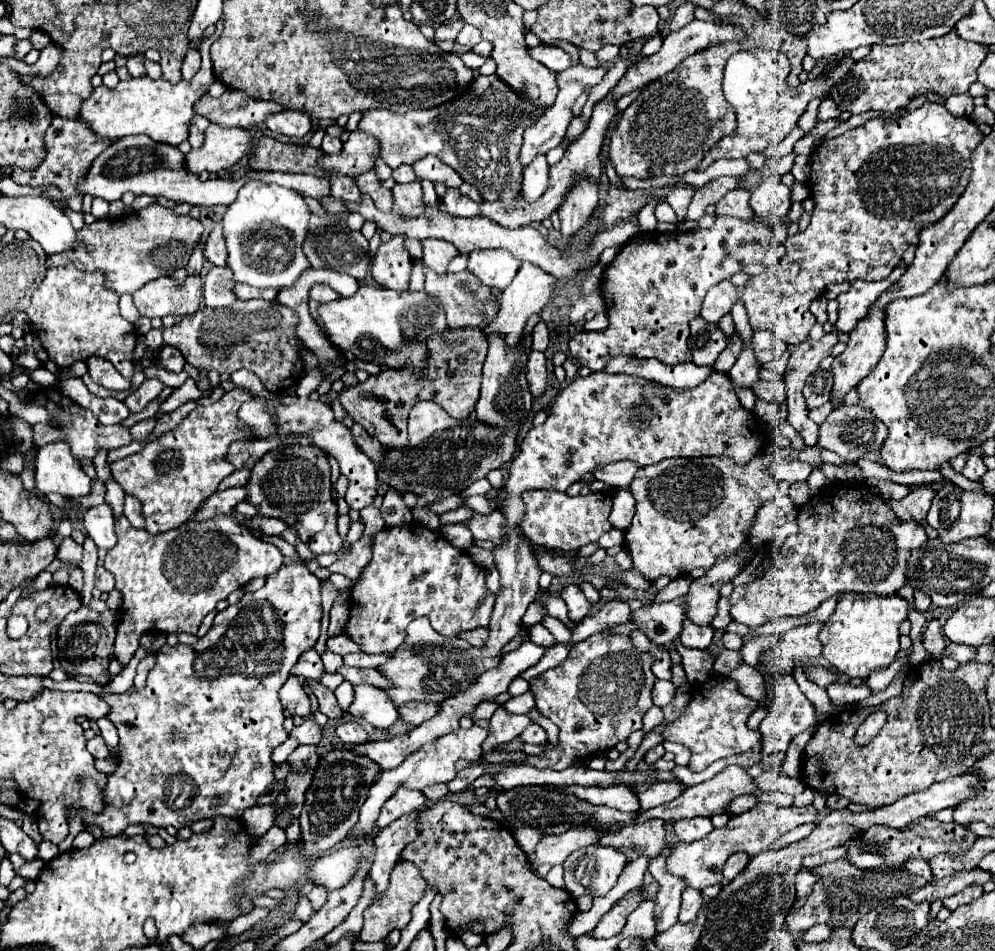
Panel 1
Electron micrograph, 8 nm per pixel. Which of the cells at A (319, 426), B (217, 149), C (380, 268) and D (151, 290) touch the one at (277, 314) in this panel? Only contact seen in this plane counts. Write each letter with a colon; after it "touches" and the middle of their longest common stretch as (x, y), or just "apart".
A: touches (299, 377)
B: apart
C: apart
D: touches (191, 313)

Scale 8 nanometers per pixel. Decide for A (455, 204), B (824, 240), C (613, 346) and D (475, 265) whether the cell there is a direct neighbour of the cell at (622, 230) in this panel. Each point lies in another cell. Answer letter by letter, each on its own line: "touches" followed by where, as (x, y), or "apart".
A: touches (461, 216)
B: apart
C: touches (630, 238)
D: touches (500, 248)

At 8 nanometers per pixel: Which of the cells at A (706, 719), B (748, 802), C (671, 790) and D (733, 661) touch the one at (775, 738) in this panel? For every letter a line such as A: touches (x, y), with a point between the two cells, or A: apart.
A: touches (760, 739)
B: apart
C: apart
D: apart

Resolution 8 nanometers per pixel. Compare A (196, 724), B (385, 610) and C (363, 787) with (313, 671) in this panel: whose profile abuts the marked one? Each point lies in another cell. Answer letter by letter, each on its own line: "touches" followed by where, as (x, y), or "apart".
A: touches (299, 658)
B: apart
C: apart

